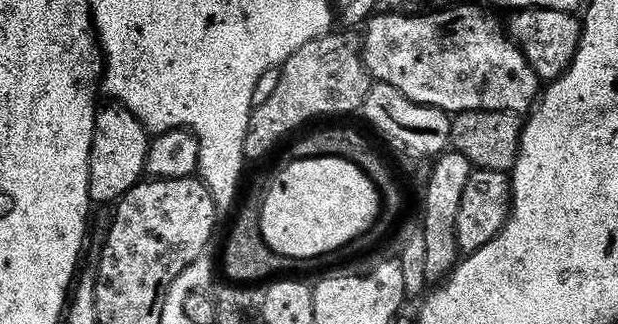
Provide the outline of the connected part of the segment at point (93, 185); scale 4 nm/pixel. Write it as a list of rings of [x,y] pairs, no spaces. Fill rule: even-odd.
[[[113,101],[99,106],[94,118],[94,136],[90,150],[90,172],[88,173],[88,189],[91,204],[117,204],[119,199],[130,192],[146,175],[146,162],[151,136],[146,126],[132,112]]]

